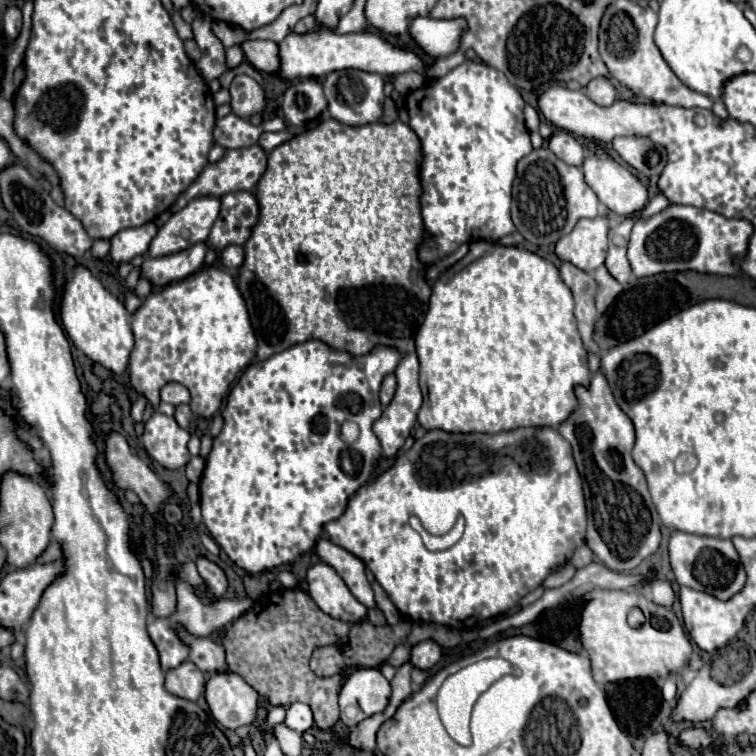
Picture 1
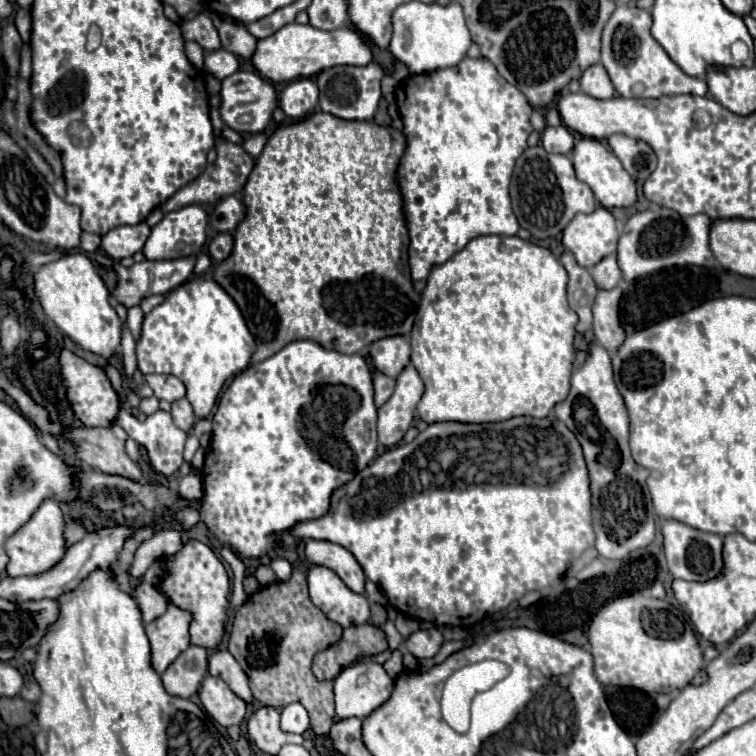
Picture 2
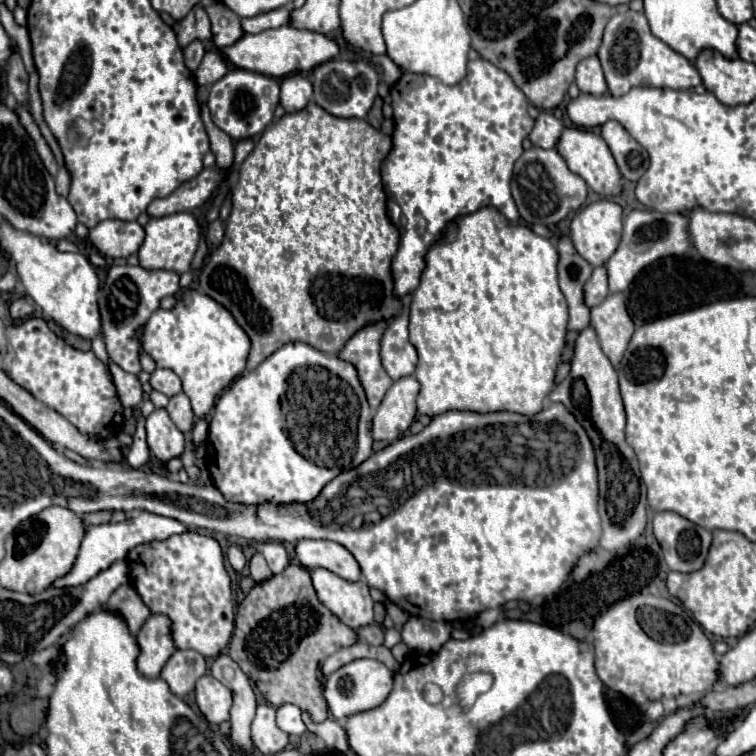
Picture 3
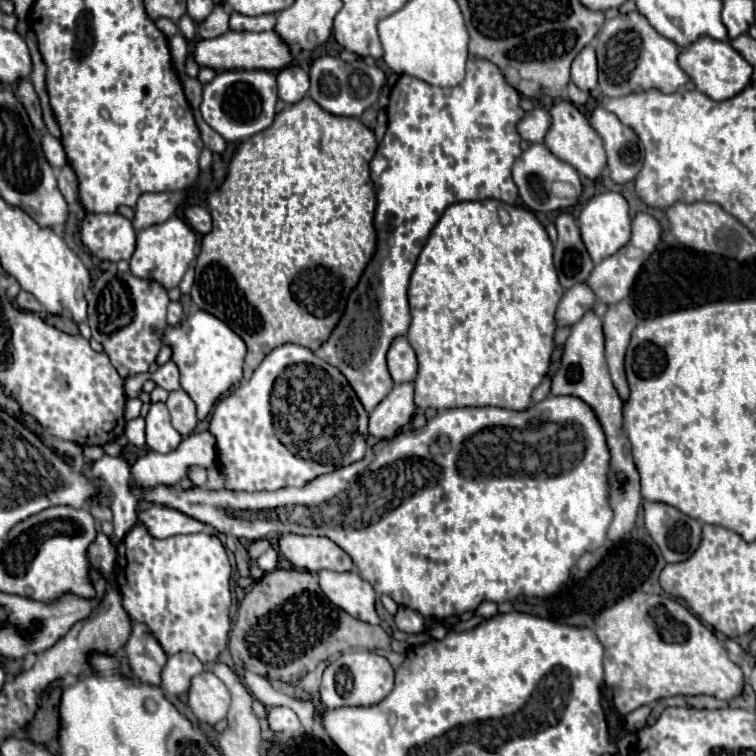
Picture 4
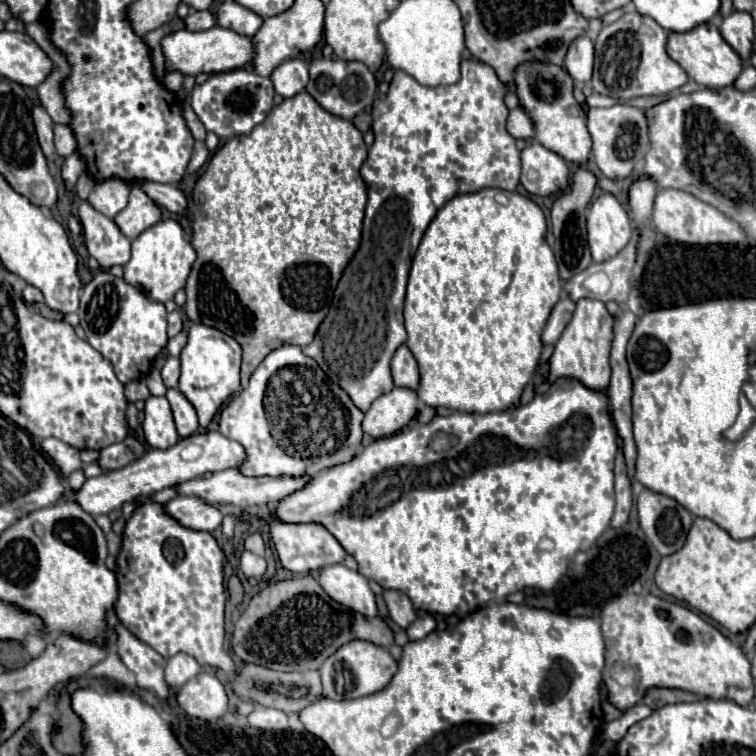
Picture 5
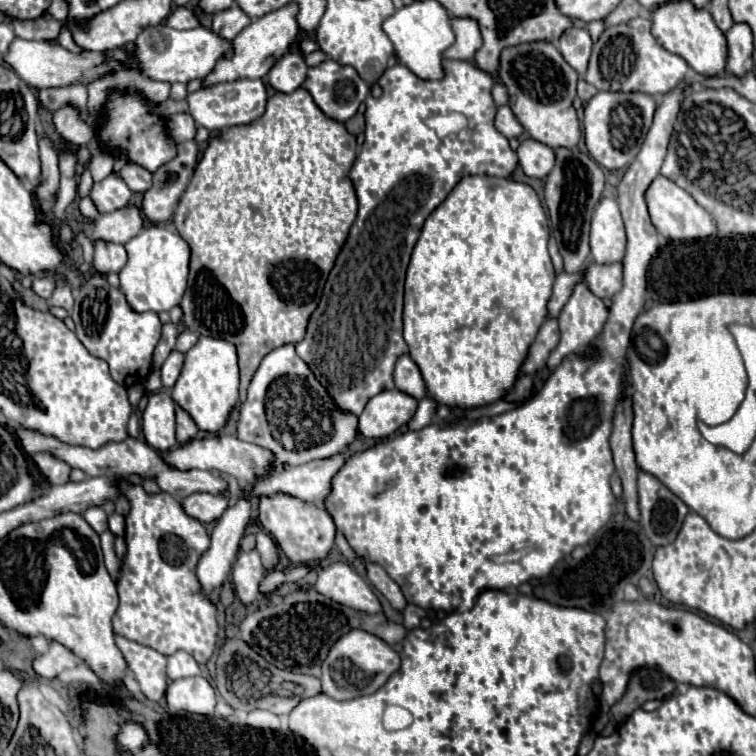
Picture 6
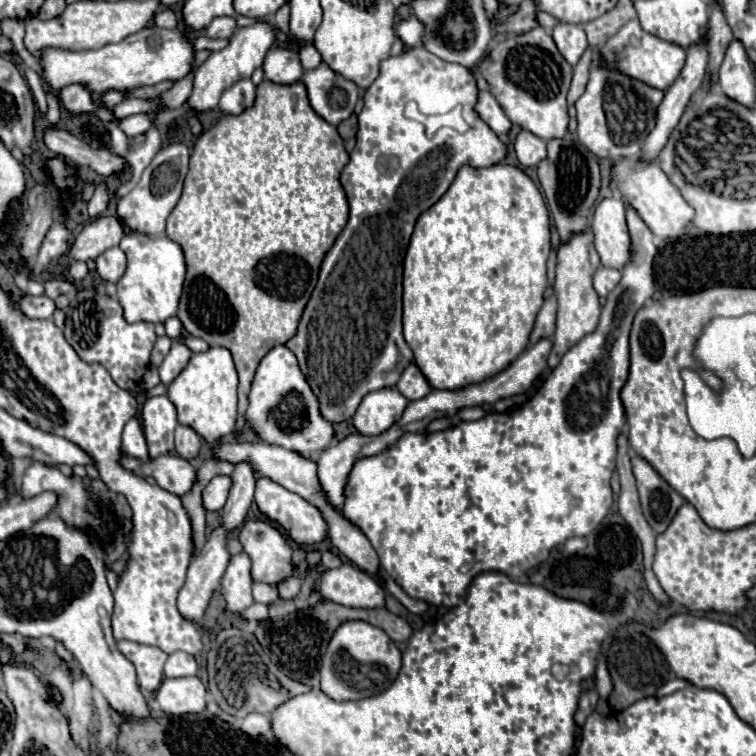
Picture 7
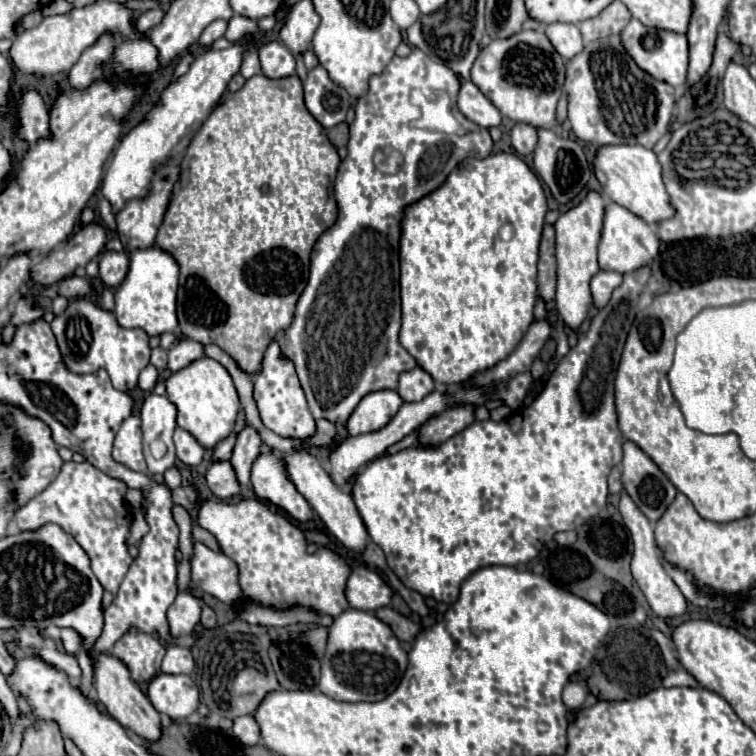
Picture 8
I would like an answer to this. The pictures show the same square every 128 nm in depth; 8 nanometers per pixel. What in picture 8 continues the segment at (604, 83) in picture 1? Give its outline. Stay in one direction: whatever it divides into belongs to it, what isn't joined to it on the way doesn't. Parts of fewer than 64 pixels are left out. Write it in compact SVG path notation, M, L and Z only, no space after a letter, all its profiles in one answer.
M548 24L546 36L564 60L572 60L584 48L582 34L576 24Z

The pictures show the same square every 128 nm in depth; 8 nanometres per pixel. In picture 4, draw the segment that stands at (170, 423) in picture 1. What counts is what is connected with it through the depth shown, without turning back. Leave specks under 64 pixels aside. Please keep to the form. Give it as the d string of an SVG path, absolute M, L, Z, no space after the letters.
M162 402L152 404L145 417L145 437L146 446L160 454L172 452L182 442L182 436L172 428L170 412Z

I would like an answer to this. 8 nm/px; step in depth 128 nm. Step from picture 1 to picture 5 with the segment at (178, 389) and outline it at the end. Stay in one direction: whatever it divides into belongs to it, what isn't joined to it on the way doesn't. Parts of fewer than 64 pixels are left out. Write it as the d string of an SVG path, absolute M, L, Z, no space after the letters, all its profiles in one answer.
M168 356L166 364L162 368L162 380L164 380L166 388L176 388L178 386L178 378L180 378L180 362L178 362L178 358Z

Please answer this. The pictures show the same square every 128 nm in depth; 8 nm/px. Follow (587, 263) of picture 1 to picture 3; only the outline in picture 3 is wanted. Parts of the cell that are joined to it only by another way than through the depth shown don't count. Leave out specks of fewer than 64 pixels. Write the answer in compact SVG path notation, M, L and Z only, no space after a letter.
M610 200L588 204L570 224L570 238L576 252L592 266L604 264L614 254L620 234L622 208Z

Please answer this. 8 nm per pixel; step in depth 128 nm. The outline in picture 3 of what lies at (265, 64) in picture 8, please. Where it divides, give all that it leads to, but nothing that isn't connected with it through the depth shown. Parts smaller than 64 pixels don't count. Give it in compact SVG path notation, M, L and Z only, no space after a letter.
M290 74L280 86L280 104L286 112L300 112L312 98L312 82L304 74Z

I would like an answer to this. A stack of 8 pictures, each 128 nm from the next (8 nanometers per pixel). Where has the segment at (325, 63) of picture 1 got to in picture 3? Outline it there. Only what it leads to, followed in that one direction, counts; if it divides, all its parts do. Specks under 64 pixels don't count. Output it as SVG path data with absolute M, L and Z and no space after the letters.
M284 24L282 28L266 30L260 34L246 34L242 36L242 40L238 40L238 44L234 44L234 48L224 48L222 54L238 68L260 72L272 78L284 78L298 72L310 72L316 66L338 58L340 44L332 36L324 36L318 32L294 28L292 24Z

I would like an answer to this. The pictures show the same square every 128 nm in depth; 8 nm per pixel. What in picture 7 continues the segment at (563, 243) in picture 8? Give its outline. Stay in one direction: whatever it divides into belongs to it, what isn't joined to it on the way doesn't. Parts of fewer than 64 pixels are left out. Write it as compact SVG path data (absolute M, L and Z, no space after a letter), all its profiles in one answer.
M584 232L582 236L574 236L570 244L560 244L558 250L558 264L556 264L556 282L554 292L558 298L558 318L556 318L556 332L554 332L554 348L548 358L548 366L556 368L560 358L586 334L592 334L600 320L600 300L596 290L592 288L592 276L600 266L600 258L592 244L592 234Z

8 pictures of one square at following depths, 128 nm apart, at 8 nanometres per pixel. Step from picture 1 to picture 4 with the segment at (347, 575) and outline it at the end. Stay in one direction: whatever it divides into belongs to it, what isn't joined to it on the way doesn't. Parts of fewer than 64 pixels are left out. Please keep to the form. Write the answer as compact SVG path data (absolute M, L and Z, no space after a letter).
M284 534L278 542L280 554L286 556L294 568L304 568L312 574L318 570L334 570L334 572L352 572L352 558L330 538L324 536L298 536Z

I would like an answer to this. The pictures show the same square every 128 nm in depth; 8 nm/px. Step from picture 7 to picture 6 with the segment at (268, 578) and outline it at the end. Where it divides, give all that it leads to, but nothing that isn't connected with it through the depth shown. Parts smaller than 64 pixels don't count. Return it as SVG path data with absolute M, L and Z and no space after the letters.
M258 532L256 534L256 550L262 556L264 568L272 568L278 562L278 548L276 542L266 534L266 532Z

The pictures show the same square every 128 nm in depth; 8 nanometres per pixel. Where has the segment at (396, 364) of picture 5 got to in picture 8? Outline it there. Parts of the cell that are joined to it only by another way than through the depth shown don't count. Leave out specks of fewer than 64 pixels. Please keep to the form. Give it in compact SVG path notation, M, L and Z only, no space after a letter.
M420 366L402 372L400 374L400 382L398 382L398 394L402 396L404 402L414 402L414 400L422 400L424 396L428 396L432 390L436 388L432 376L428 372L424 372Z

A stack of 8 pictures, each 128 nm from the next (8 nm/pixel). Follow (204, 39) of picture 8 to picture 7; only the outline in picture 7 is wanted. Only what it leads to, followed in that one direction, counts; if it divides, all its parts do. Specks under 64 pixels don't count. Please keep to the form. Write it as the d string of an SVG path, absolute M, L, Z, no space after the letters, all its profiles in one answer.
M218 16L206 28L206 36L210 36L210 38L230 38L236 28L238 28L236 18L232 18L232 16Z

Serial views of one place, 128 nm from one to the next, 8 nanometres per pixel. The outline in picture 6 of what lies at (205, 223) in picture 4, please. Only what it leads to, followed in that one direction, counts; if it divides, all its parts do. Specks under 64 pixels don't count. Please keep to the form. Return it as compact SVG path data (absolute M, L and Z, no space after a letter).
M126 164L122 170L120 170L120 176L122 180L130 186L130 190L134 192L146 192L152 188L152 174L146 172L144 168L138 168L138 164Z

